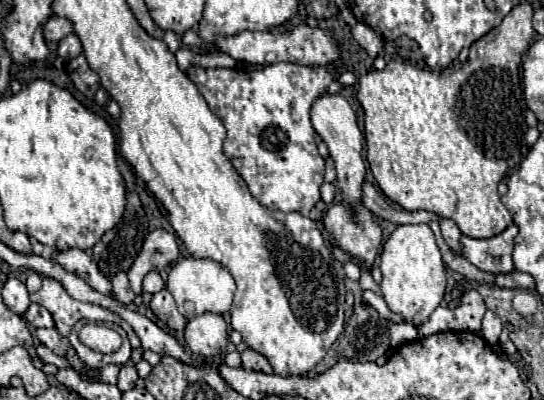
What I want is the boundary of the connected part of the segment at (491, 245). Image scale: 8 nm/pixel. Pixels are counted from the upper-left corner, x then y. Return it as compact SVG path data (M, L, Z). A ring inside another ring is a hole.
M513 223L505 231L489 239L463 237L463 255L481 271L493 275L507 275L515 269L511 253L513 253L513 239L517 233L518 227Z

